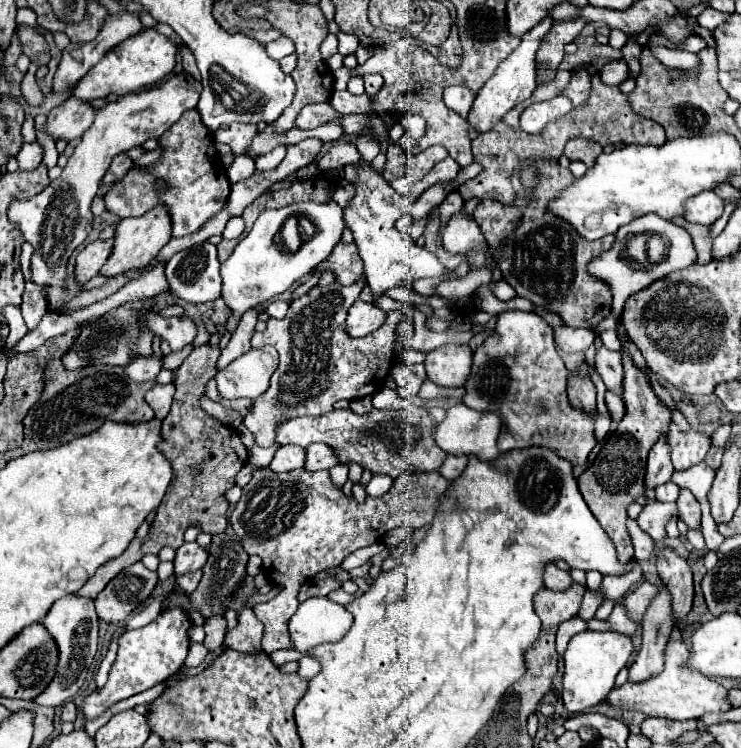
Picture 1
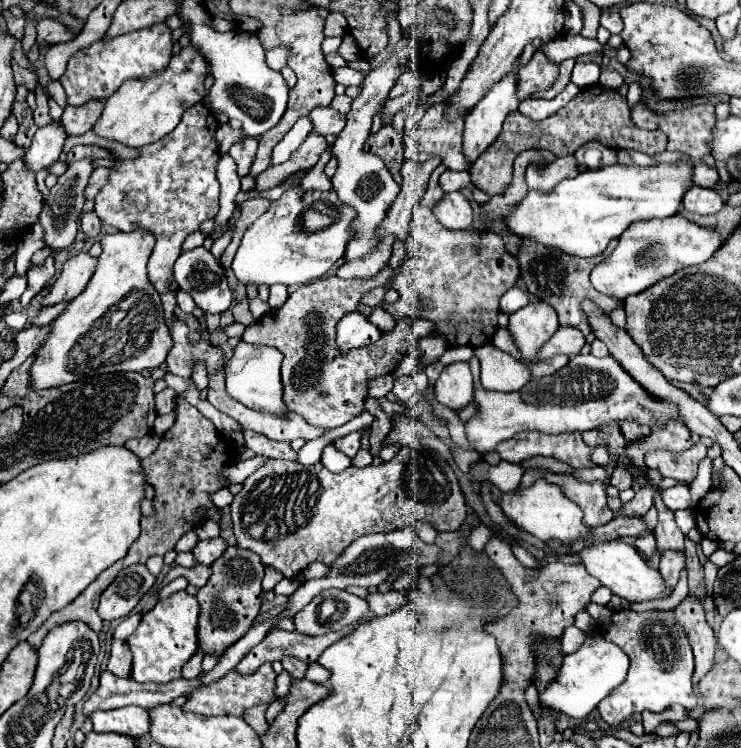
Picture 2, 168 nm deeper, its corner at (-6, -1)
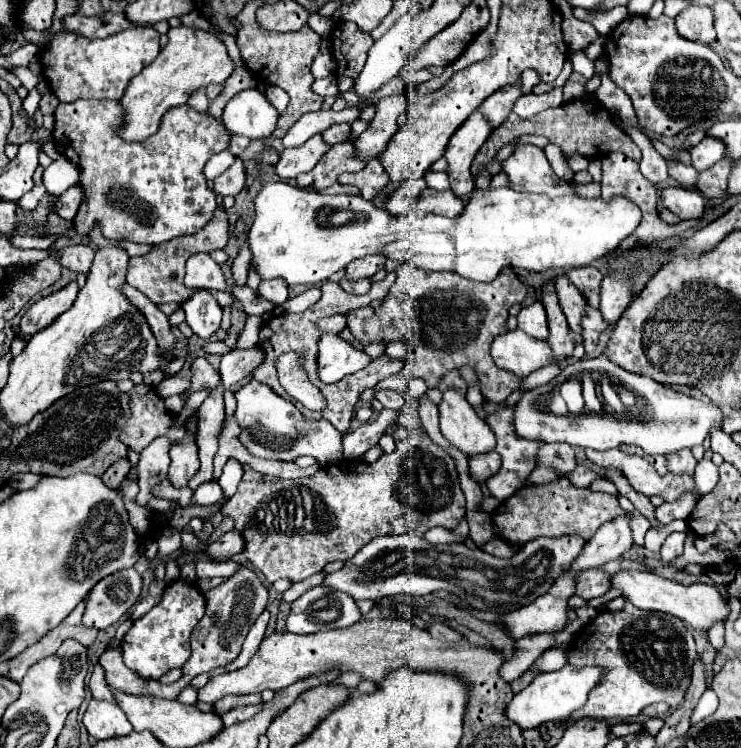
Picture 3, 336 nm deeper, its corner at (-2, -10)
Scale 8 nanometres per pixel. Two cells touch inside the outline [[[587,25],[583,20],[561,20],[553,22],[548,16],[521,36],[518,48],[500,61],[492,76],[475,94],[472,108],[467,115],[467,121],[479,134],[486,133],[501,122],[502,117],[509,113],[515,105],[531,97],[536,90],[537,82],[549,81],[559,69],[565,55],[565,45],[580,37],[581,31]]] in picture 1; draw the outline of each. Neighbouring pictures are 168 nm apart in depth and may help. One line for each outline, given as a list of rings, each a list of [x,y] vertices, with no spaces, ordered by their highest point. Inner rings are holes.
[[[548,16],[540,21],[539,25],[532,27],[521,36],[521,43],[518,48],[500,61],[492,76],[484,83],[480,91],[475,94],[472,108],[467,115],[467,121],[479,134],[486,133],[501,122],[502,117],[509,113],[515,105],[519,105],[525,99],[531,97],[537,86],[537,64],[536,55],[540,42],[548,34],[552,27],[553,20]]]
[[[583,20],[553,22],[537,51],[537,82],[549,81],[554,77],[565,55],[564,46],[579,38],[585,25],[587,21]]]

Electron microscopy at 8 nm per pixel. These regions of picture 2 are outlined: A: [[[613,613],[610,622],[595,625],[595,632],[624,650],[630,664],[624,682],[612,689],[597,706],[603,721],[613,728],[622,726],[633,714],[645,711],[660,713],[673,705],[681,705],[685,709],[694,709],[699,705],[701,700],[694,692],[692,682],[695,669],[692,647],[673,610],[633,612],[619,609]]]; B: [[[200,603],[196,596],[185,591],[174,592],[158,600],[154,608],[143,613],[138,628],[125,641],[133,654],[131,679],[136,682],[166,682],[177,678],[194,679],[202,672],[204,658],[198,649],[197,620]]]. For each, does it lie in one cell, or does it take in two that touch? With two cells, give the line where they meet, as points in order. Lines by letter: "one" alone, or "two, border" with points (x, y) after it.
A: one
B: two, border (198, 651), (183, 665), (180, 670), (181, 677)

